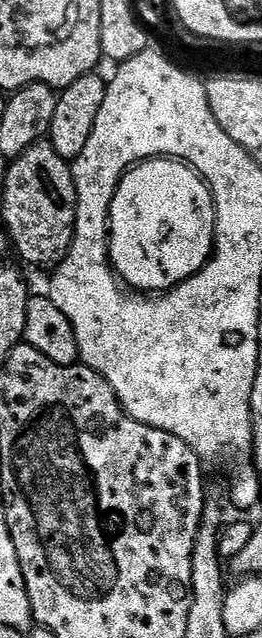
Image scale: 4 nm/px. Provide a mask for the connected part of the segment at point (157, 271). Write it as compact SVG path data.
M166 156L149 158L124 174L111 201L109 261L112 270L132 291L172 290L199 273L211 261L214 248L215 197L211 195L210 186L187 163Z

